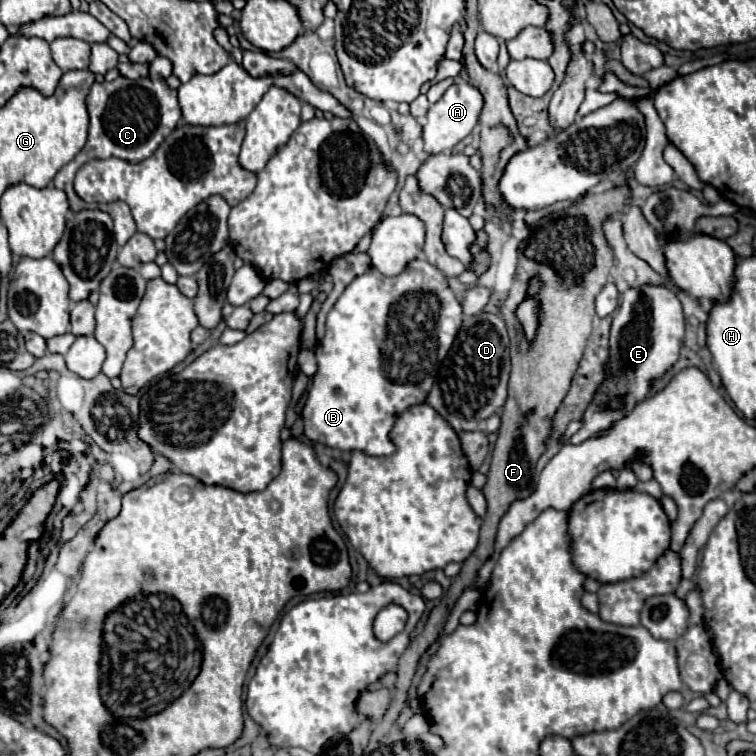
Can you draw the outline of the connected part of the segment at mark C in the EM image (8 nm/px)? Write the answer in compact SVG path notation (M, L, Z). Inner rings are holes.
M118 76L114 82L102 82L94 84L86 94L86 108L90 114L90 128L88 128L88 140L86 146L74 156L72 162L68 162L54 178L54 186L64 190L70 202L72 212L82 212L86 208L102 210L112 216L114 220L114 234L118 246L124 246L134 234L136 234L136 222L130 214L130 208L124 202L110 202L110 204L86 204L82 198L74 194L72 180L76 170L94 160L94 158L120 158L132 164L142 162L144 158L152 156L156 148L164 142L164 138L174 132L178 120L180 120L180 106L176 98L176 90L170 90L166 86L166 80L128 80Z

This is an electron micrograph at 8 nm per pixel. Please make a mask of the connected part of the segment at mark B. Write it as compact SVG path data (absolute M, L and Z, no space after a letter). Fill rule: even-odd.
M414 260L410 262L410 266L406 266L406 270L398 276L384 276L380 274L378 270L370 268L366 274L358 276L352 280L352 284L348 284L348 288L342 292L342 296L338 298L338 302L334 304L334 308L330 310L328 314L328 320L326 320L326 336L318 342L318 346L314 348L314 354L316 354L316 362L318 362L318 370L314 374L314 382L312 382L312 388L308 392L308 400L302 408L302 420L304 420L304 436L314 442L314 444L324 444L324 446L330 446L330 448L338 448L342 452L352 452L352 450L360 450L368 456L390 456L396 452L396 444L390 440L390 432L398 420L398 416L408 410L410 406L416 406L416 404L424 404L432 386L434 386L434 380L436 380L436 372L438 372L438 366L440 362L446 358L458 330L460 330L460 324L462 324L462 308L460 308L460 302L456 300L452 288L448 286L448 280L446 276L436 268L432 266L428 260Z

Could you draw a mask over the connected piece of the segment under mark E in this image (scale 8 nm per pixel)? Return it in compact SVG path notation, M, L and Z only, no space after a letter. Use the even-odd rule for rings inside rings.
M640 286L640 288L630 288L630 290L626 290L624 294L622 294L622 304L620 304L620 310L618 310L618 314L614 316L614 320L612 320L612 330L610 330L610 374L612 374L612 378L608 378L604 384L602 384L602 390L598 390L598 394L594 396L594 402L588 406L588 410L586 410L586 414L584 414L584 428L576 432L571 438L570 443L572 444L582 444L585 440L592 438L592 436L598 436L602 430L606 430L608 428L608 424L612 424L614 420L618 420L618 418L622 418L622 416L626 416L646 394L648 394L648 388L650 388L650 380L654 380L654 378L660 378L674 362L676 362L676 358L678 358L678 350L680 350L680 344L682 344L682 338L684 338L684 316L682 316L682 306L680 306L680 302L678 302L678 296L672 292L672 290L668 290L666 286Z

